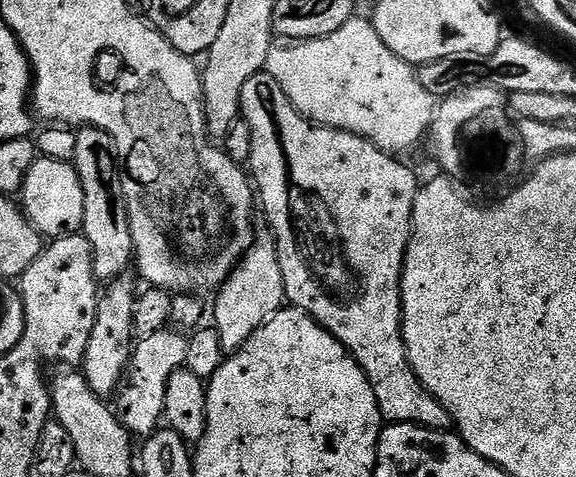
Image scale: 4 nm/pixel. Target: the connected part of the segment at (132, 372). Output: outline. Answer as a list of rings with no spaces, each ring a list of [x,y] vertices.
[[[163,328],[158,334],[143,337],[132,349],[132,363],[115,393],[114,411],[124,427],[136,438],[147,438],[161,427],[166,402],[166,382],[174,370],[188,362],[189,337],[183,331]]]

